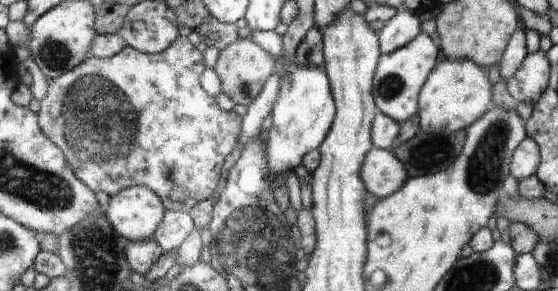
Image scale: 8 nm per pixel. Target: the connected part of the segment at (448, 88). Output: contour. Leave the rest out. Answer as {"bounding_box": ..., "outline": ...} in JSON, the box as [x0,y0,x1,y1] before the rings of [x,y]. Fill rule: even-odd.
{"bounding_box":[419,58,492,133],"outline":[[[448,58],[438,63],[421,88],[419,127],[428,132],[440,133],[465,130],[477,122],[492,103],[492,87],[486,69],[467,58]]]}

